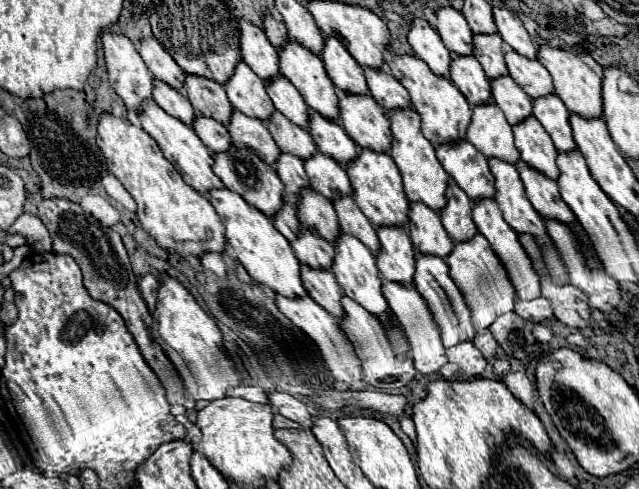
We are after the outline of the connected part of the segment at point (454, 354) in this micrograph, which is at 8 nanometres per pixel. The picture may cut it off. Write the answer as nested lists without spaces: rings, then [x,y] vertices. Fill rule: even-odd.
[[[459,343],[455,347],[449,347],[447,357],[451,363],[457,363],[461,373],[469,379],[479,377],[487,367],[485,357],[479,353],[479,349],[473,343]]]

